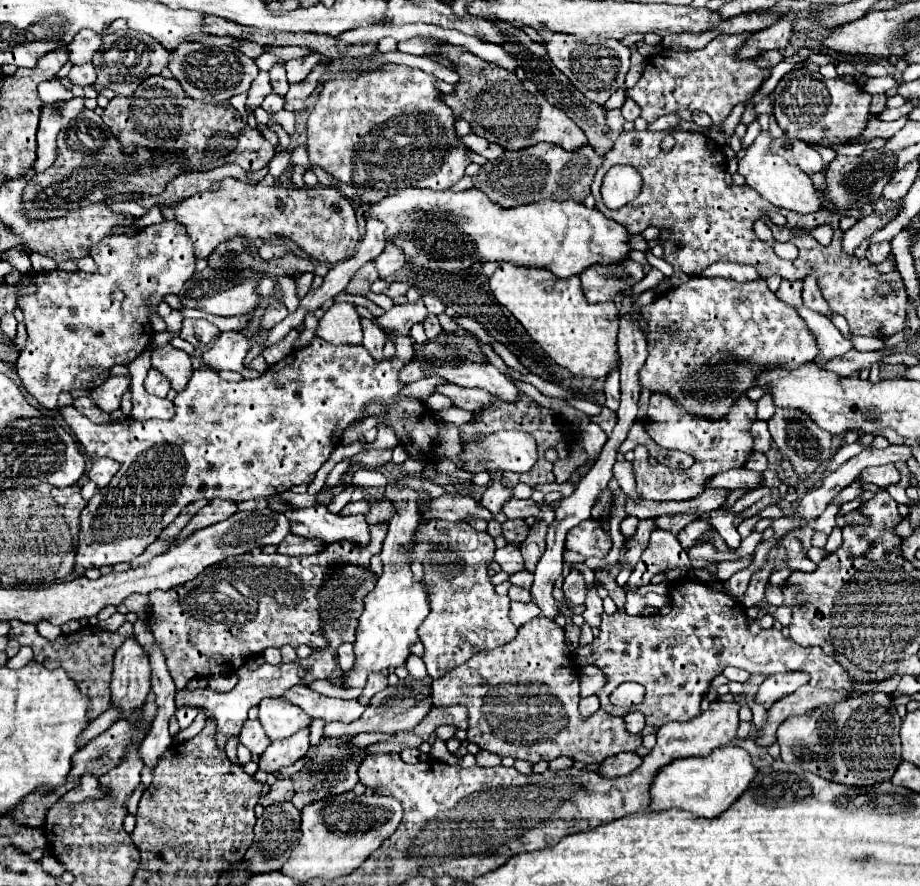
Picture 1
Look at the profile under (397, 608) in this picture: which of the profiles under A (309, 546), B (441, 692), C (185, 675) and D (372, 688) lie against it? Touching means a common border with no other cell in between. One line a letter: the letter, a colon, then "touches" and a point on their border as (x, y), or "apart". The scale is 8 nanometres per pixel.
A: apart
B: apart
C: touches (385, 538)
D: touches (370, 673)

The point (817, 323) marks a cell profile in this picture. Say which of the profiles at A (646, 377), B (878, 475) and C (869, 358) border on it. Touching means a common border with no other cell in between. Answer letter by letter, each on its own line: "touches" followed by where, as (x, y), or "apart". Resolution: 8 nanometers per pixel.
A: touches (810, 333)
B: apart
C: touches (836, 356)

